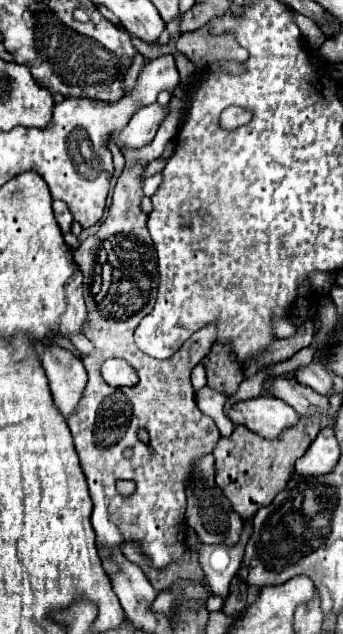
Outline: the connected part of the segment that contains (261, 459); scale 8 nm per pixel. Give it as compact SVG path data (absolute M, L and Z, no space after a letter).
M303 418L295 430L287 430L287 434L279 440L265 440L251 432L247 426L235 426L229 438L221 438L213 450L215 456L215 484L223 490L225 498L231 502L231 508L243 518L251 520L255 512L263 506L269 506L273 498L285 490L287 482L295 472L295 462L301 458L311 442L315 440L319 426L311 422L311 418Z

